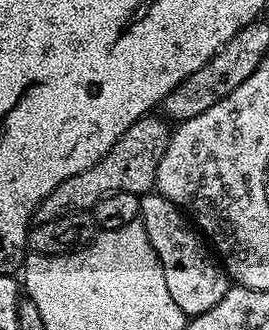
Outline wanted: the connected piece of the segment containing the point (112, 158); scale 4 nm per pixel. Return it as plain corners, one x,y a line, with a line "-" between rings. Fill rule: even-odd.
155,113
144,115
142,119
129,125
125,133
121,133
121,137
111,146
109,153
105,153
105,157
97,161
97,165
89,165
89,169
69,177
69,181
57,185
57,189
53,189
49,197
41,200
35,210
34,222
57,221
57,217
90,212
97,201
101,201
109,193
120,191
140,197
148,194
154,188
157,165
161,165
161,157
165,157
171,132
172,128
166,118

